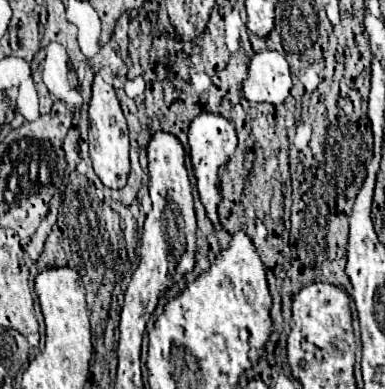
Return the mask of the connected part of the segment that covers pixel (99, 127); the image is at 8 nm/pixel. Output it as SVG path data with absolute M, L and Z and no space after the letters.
M95 75L93 81L93 95L89 105L89 153L93 161L93 169L97 177L109 189L121 189L129 177L129 137L127 137L127 123L117 101L113 85L107 85L101 75Z

